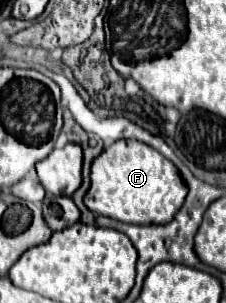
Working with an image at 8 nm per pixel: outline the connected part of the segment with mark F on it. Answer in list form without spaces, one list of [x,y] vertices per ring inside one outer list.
[[[119,140],[93,160],[85,206],[91,212],[129,224],[167,224],[183,206],[185,196],[187,186],[165,156],[143,142]]]

